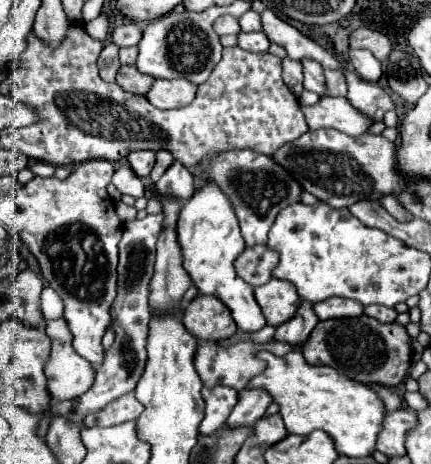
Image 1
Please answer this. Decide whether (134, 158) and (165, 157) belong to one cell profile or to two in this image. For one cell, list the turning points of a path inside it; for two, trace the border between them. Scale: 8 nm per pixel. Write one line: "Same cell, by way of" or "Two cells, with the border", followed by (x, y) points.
Two cells, with the border (148, 180), (148, 177), (150, 176), (150, 173), (152, 172), (152, 169), (154, 168), (156, 162), (155, 153)

